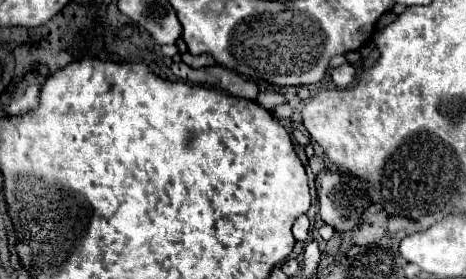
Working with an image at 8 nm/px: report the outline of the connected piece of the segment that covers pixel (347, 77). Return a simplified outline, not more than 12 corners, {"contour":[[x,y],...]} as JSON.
{"contour":[[349,63],[331,69],[337,87],[347,87],[353,81],[355,69]]}

